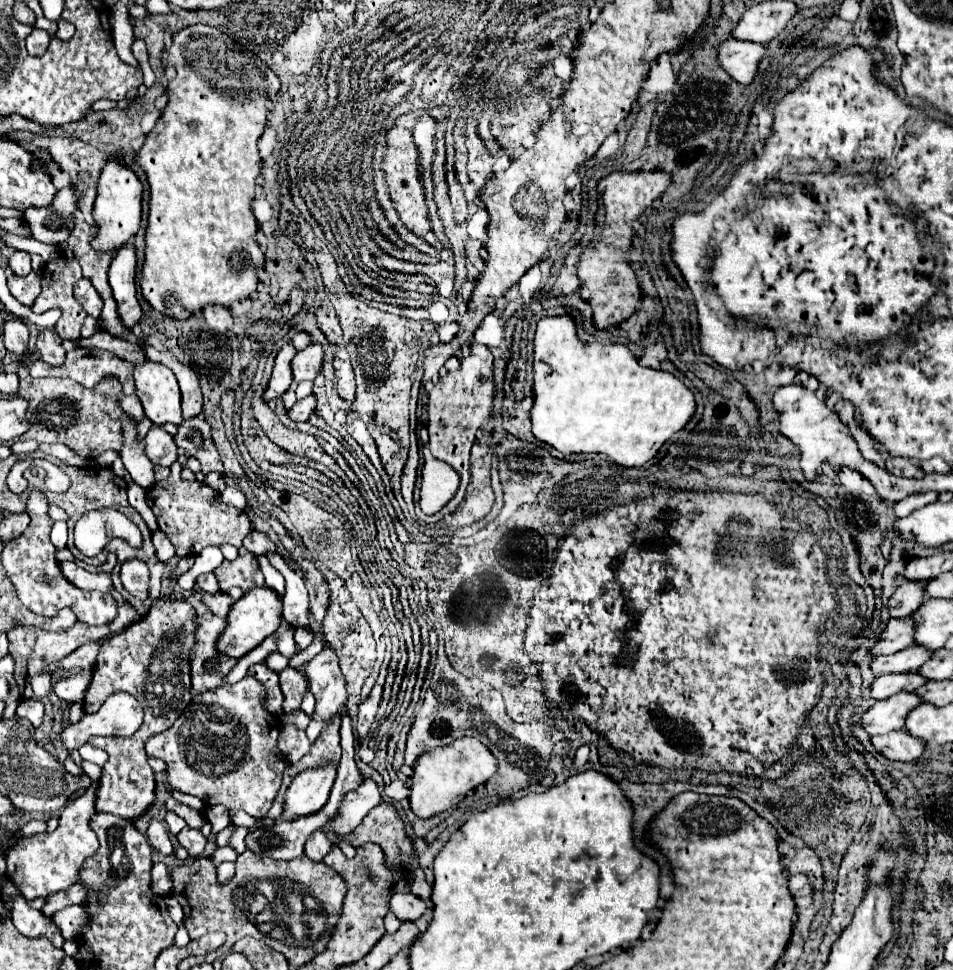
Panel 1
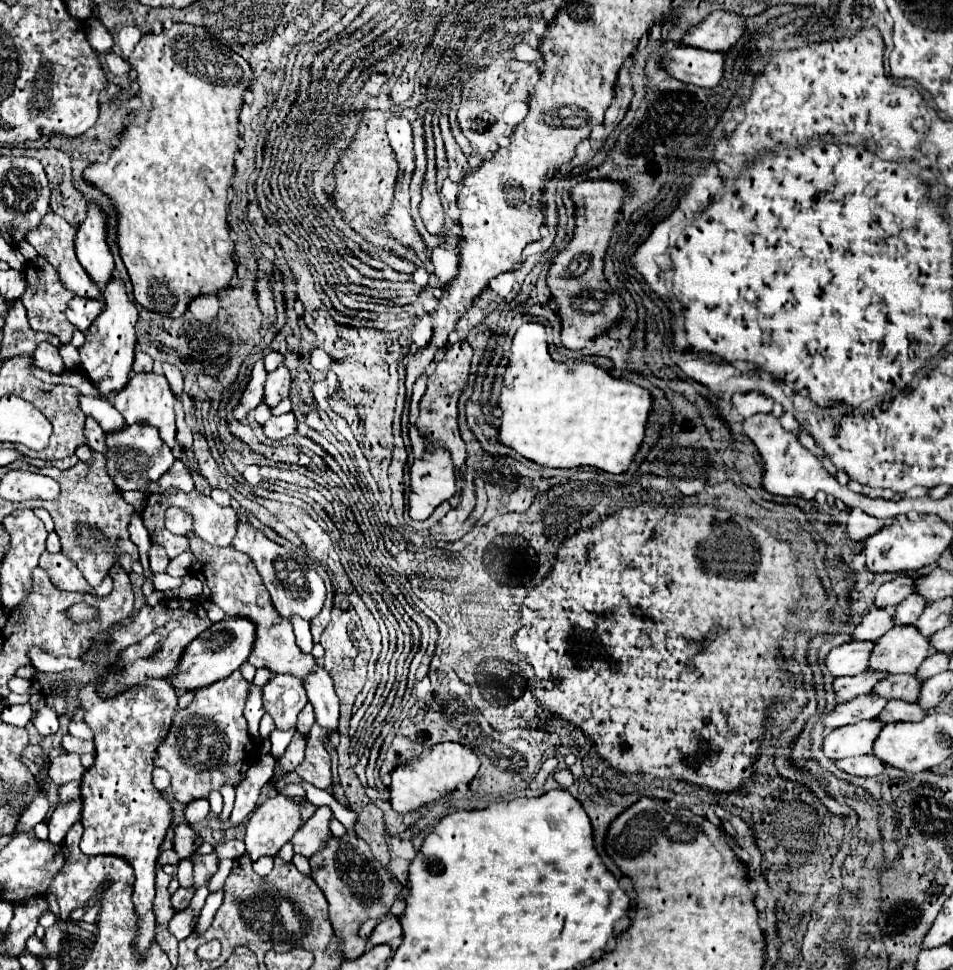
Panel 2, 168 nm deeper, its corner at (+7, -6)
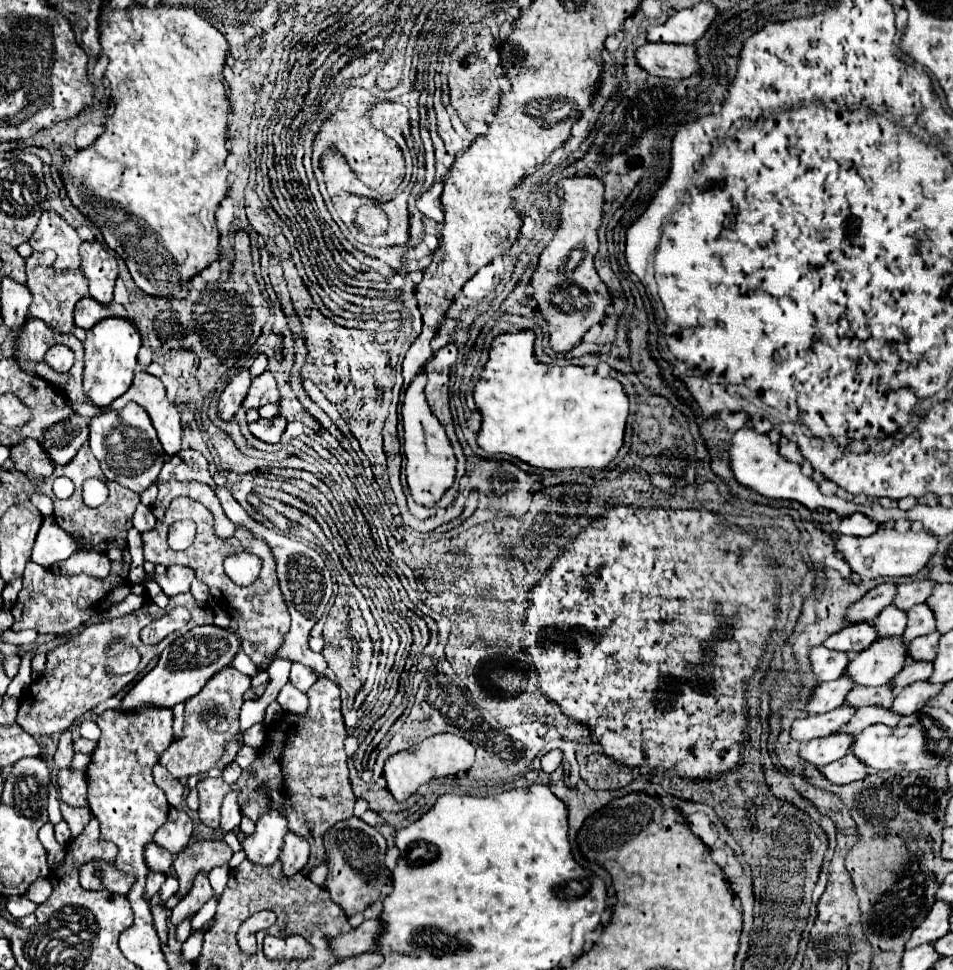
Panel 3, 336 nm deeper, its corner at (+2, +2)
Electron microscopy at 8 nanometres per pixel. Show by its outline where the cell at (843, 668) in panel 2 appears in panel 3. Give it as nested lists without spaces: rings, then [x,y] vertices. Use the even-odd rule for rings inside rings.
[[[816,646],[810,652],[810,660],[812,660],[812,672],[816,674],[816,678],[820,682],[828,682],[828,680],[840,678],[846,672],[850,664],[850,654],[842,650],[830,650],[826,646]]]

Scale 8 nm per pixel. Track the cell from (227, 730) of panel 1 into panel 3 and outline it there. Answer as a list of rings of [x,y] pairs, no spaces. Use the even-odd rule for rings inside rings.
[[[226,668],[214,674],[210,682],[202,688],[202,694],[196,694],[186,702],[186,720],[182,738],[172,742],[172,746],[160,756],[160,764],[180,782],[188,776],[206,772],[218,764],[226,744],[236,738],[240,730],[240,706],[244,704],[244,692],[250,688],[252,678],[238,672],[236,668]]]

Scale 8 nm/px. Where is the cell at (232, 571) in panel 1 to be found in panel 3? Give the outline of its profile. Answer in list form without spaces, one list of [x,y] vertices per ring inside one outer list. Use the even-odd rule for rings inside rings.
[[[174,498],[170,508],[166,510],[166,516],[162,520],[158,520],[154,530],[144,532],[142,540],[144,540],[144,558],[146,558],[146,562],[164,564],[164,566],[180,564],[180,566],[194,568],[196,578],[202,580],[210,588],[214,600],[232,618],[230,628],[242,638],[242,650],[252,658],[254,664],[264,664],[266,660],[270,660],[282,648],[284,638],[290,630],[290,614],[288,614],[284,598],[278,590],[274,558],[270,554],[270,548],[266,548],[266,542],[262,542],[260,538],[250,538],[250,534],[246,534],[246,530],[238,530],[238,528],[236,528],[232,538],[228,538],[228,540],[218,538],[214,534],[214,528],[212,528],[210,510],[206,510],[206,506],[202,506],[200,502],[196,502],[192,498]],[[176,520],[192,520],[196,524],[196,540],[184,552],[172,550],[166,542],[168,526]],[[240,552],[256,554],[262,560],[262,572],[260,572],[260,576],[256,578],[256,582],[252,586],[238,586],[224,572],[224,560],[228,556],[234,556],[234,554],[240,554]]]

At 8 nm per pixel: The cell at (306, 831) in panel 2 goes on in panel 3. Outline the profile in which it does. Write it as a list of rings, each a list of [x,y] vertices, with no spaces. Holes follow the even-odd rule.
[[[288,832],[284,838],[282,854],[280,854],[280,860],[284,864],[286,874],[296,874],[298,870],[302,870],[308,862],[308,856],[310,856],[308,840],[304,836]]]

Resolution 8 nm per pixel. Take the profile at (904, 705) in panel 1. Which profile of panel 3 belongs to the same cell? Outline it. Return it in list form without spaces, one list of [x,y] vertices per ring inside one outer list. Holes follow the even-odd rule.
[[[836,732],[836,734],[830,734],[826,738],[814,738],[808,744],[804,744],[800,748],[800,756],[804,760],[808,760],[810,764],[820,768],[824,764],[830,764],[830,762],[846,756],[850,752],[852,744],[854,744],[852,734]]]

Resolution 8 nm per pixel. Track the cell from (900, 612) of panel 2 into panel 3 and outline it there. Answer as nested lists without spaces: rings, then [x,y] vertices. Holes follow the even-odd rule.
[[[886,606],[878,618],[872,622],[878,628],[880,636],[900,636],[906,630],[906,612],[898,606]]]

